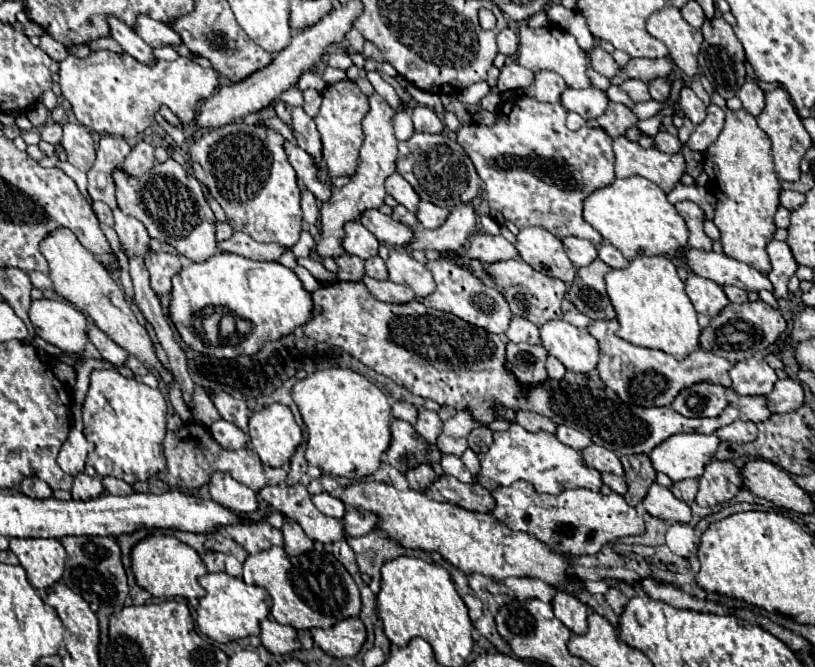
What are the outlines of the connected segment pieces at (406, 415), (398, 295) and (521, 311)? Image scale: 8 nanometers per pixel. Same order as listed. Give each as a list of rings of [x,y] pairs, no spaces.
[[[400,400],[400,402],[394,402],[394,404],[392,404],[392,416],[398,418],[398,420],[406,420],[406,422],[410,422],[410,424],[416,424],[418,410],[416,410],[412,404]]]
[[[364,276],[364,284],[368,286],[370,294],[376,296],[378,300],[382,302],[390,302],[390,304],[408,304],[412,300],[416,300],[416,294],[408,288],[408,286],[402,286],[402,284],[394,284],[390,280],[372,280],[368,276]]]
[[[522,258],[516,260],[506,260],[500,264],[488,264],[488,274],[492,276],[494,284],[502,290],[504,298],[510,304],[512,314],[522,316],[534,324],[546,324],[550,320],[560,320],[562,318],[562,298],[566,294],[566,284],[558,278],[550,278],[538,270],[534,270],[530,264],[526,264]]]

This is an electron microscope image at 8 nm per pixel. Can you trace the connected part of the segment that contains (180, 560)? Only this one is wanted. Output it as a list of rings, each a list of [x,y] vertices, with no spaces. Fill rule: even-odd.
[[[156,534],[156,536],[148,536],[140,540],[132,548],[132,570],[134,570],[138,586],[148,590],[152,596],[158,596],[158,598],[182,596],[186,600],[204,596],[204,588],[198,584],[198,578],[208,572],[204,568],[204,562],[196,554],[196,550],[176,540],[174,536]]]

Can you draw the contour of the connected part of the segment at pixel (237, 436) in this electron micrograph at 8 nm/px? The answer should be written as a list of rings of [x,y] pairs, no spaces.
[[[218,420],[212,424],[210,428],[214,440],[222,446],[222,448],[228,448],[228,450],[238,450],[238,448],[244,448],[246,442],[248,442],[248,434],[244,430],[240,430],[236,424],[228,422],[228,420]]]

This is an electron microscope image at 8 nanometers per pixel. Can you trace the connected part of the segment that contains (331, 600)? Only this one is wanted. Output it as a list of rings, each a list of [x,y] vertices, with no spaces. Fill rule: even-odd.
[[[272,546],[270,550],[252,554],[244,562],[244,582],[268,590],[272,596],[272,616],[280,624],[296,630],[332,628],[332,624],[360,614],[360,592],[348,570],[328,552],[308,552],[302,556],[288,556],[284,548]]]

